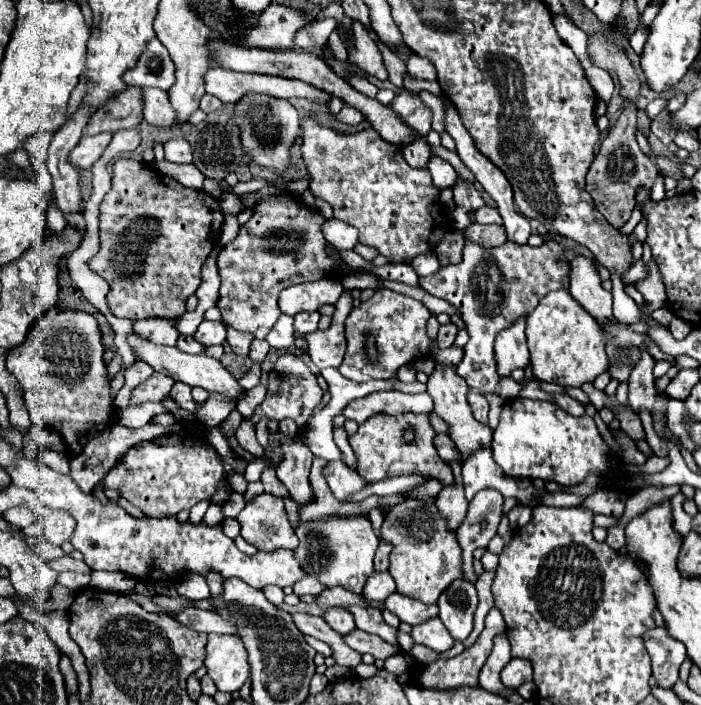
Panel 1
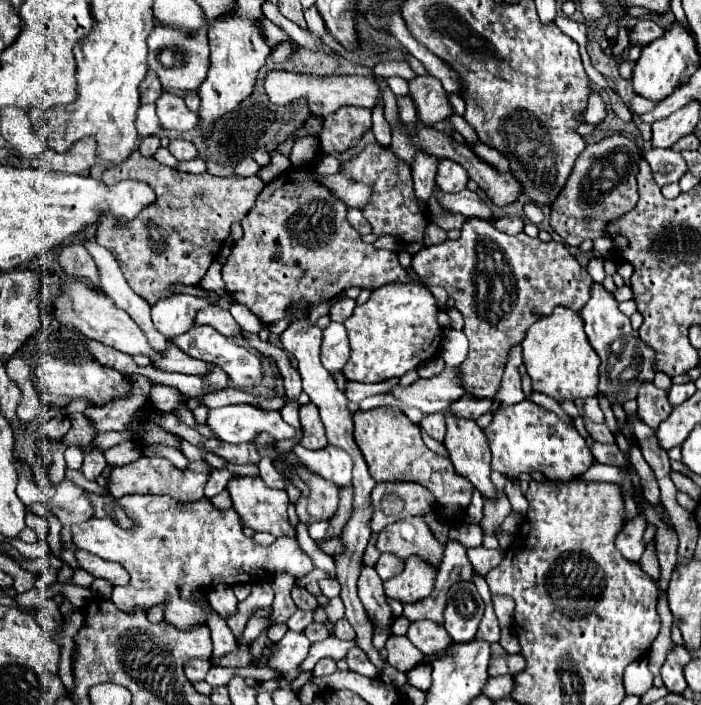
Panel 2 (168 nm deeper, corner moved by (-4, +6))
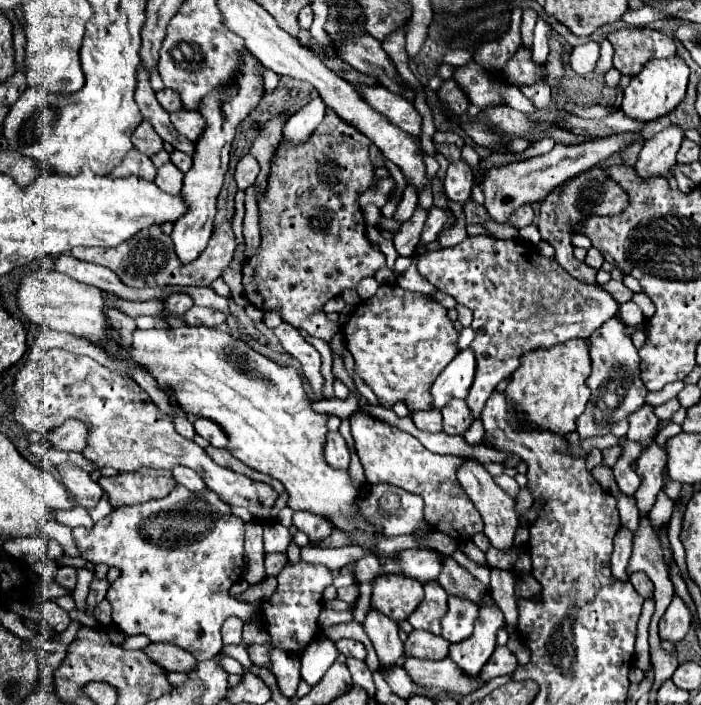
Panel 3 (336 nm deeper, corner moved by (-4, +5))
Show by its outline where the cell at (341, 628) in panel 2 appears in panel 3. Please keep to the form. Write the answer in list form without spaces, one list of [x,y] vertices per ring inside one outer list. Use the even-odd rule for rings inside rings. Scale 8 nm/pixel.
[[[340,639],[336,641],[336,647],[340,653],[344,653],[346,657],[356,657],[356,659],[362,659],[366,657],[366,649],[360,641],[354,641],[354,639]]]

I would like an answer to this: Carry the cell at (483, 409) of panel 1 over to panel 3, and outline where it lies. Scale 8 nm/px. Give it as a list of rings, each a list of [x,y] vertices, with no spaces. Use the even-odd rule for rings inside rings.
[[[452,399],[446,407],[442,407],[442,415],[444,415],[444,431],[450,435],[464,435],[474,421],[466,401],[460,399]]]

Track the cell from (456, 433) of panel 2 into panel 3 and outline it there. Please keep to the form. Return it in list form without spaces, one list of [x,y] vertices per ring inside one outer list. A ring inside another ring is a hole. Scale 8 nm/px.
[[[464,457],[462,467],[456,471],[456,477],[460,481],[460,485],[464,487],[464,491],[468,493],[468,497],[472,499],[472,503],[476,505],[476,509],[482,515],[484,521],[484,533],[490,539],[492,547],[496,549],[510,549],[512,541],[514,541],[514,531],[518,527],[518,515],[514,511],[514,499],[510,499],[494,481],[494,477],[486,471],[486,467],[474,459],[474,457]]]

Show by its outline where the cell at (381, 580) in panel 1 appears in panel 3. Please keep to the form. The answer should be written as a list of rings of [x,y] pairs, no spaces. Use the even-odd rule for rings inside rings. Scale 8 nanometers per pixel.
[[[426,549],[400,551],[394,557],[394,563],[404,571],[404,575],[420,579],[420,581],[432,581],[440,573],[440,557],[434,551],[426,551]]]

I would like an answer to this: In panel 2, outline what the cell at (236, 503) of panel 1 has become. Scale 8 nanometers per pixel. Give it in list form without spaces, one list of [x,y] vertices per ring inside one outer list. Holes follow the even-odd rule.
[[[88,492],[88,498],[92,498],[96,514],[84,524],[74,524],[71,527],[72,542],[76,544],[76,548],[96,554],[102,560],[118,562],[128,570],[130,584],[114,587],[111,595],[111,600],[118,606],[118,610],[126,614],[132,614],[136,608],[148,612],[154,606],[164,606],[164,622],[172,624],[178,630],[192,630],[194,626],[202,626],[208,622],[208,614],[212,610],[208,606],[208,592],[218,584],[234,586],[266,582],[270,574],[278,570],[286,570],[292,576],[300,578],[314,570],[312,560],[300,550],[296,538],[278,538],[270,546],[260,546],[252,538],[244,536],[244,524],[234,508],[218,510],[208,498],[200,498],[188,504],[176,502],[168,496],[112,498],[110,494],[100,496]]]

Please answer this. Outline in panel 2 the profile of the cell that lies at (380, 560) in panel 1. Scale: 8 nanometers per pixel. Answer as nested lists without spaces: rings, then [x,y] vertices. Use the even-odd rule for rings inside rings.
[[[414,516],[414,518],[404,518],[388,530],[382,530],[376,548],[380,552],[392,552],[400,558],[410,558],[410,556],[420,556],[430,562],[430,566],[440,566],[442,556],[444,556],[444,546],[438,542],[424,522],[424,516]]]

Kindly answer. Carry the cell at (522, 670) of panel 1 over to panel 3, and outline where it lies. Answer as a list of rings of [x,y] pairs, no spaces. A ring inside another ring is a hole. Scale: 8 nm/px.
[[[496,647],[496,651],[492,653],[492,659],[480,671],[480,679],[490,681],[490,679],[500,677],[500,675],[510,675],[516,667],[518,667],[518,661],[508,651],[508,647]]]

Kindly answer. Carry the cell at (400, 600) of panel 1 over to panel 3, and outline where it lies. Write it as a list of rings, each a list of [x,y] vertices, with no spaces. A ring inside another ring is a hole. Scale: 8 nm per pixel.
[[[428,581],[424,585],[424,599],[422,603],[416,607],[416,611],[408,617],[408,623],[414,629],[426,629],[432,631],[434,635],[440,635],[442,627],[440,627],[440,619],[446,615],[446,599],[448,593],[444,591],[444,587],[440,587],[438,581]]]

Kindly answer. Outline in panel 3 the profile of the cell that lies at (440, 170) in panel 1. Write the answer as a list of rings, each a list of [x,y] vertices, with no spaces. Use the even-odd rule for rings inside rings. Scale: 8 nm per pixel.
[[[456,161],[456,163],[448,165],[444,189],[446,189],[446,195],[452,201],[464,203],[470,197],[472,185],[474,185],[474,173],[472,173],[472,169],[470,169],[468,163]]]

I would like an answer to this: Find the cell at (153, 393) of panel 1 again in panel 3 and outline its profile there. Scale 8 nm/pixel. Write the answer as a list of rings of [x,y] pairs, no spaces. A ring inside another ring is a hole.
[[[66,419],[66,423],[62,423],[54,431],[48,431],[44,437],[54,449],[84,451],[86,443],[88,443],[86,441],[88,439],[88,427],[84,427],[84,423],[80,423],[80,419]]]

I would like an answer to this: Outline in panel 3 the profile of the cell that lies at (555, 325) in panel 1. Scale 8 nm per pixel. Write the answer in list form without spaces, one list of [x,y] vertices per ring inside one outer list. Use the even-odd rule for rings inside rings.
[[[570,339],[556,347],[536,349],[524,355],[524,359],[520,359],[520,367],[512,373],[506,395],[512,407],[524,411],[528,423],[566,435],[576,429],[576,419],[584,413],[590,399],[590,389],[586,385],[588,375],[590,355],[586,339]]]

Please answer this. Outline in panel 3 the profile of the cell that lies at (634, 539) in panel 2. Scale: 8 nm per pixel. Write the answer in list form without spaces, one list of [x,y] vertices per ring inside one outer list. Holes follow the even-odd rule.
[[[644,571],[628,573],[628,581],[636,587],[636,591],[638,591],[642,597],[652,597],[654,585],[652,585],[652,581],[646,577],[646,573],[644,573]]]

